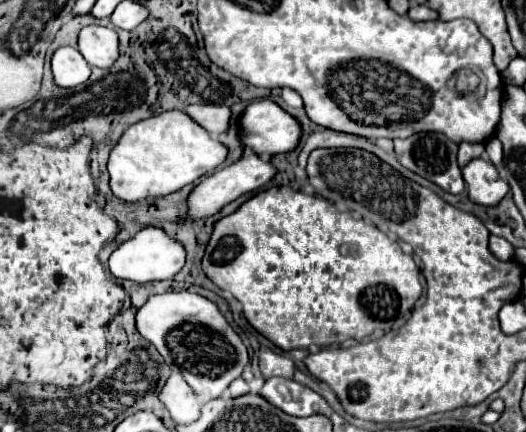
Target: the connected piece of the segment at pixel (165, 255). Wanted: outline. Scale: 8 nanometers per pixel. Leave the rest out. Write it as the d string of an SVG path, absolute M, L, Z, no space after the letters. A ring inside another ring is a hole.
M146 226L134 238L120 244L110 256L110 272L116 278L126 278L134 282L154 282L154 280L168 280L174 278L176 272L184 266L186 250L184 246L166 234L162 228Z

